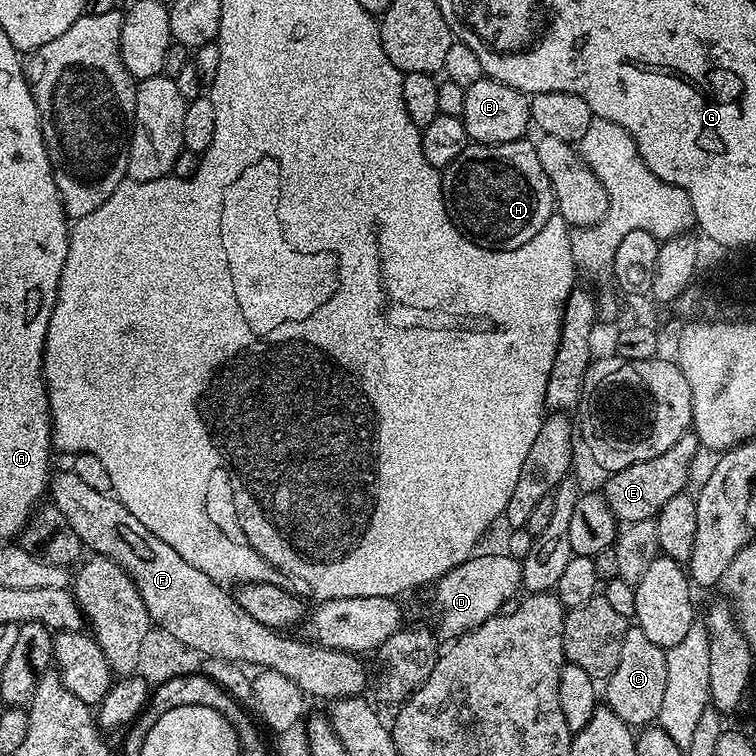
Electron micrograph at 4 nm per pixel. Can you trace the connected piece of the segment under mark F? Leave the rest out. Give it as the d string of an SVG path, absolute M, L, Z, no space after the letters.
M64 470L49 479L48 496L50 502L65 514L81 545L122 566L138 586L149 619L183 645L190 646L203 657L228 659L248 666L257 664L255 667L260 670L278 670L308 698L317 696L320 700L333 702L348 696L360 696L364 692L362 690L368 684L368 668L357 653L323 648L321 644L302 638L295 640L288 636L292 634L262 626L246 614L231 591L175 553L113 495L91 489L71 470Z

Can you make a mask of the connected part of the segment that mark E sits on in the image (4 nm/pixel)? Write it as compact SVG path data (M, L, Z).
M689 431L666 450L666 454L658 454L658 458L650 458L646 462L638 462L634 466L626 466L622 470L611 473L607 477L602 495L607 500L610 510L616 515L621 525L643 520L655 520L656 516L670 502L670 498L681 495L688 484L688 475L692 472L692 463L696 460L696 451L702 445L695 432Z

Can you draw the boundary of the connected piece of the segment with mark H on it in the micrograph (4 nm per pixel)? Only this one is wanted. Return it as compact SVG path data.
M528 138L501 144L469 143L443 169L440 185L453 224L486 248L522 246L554 215L552 183L542 170L535 143Z

